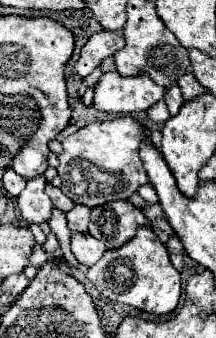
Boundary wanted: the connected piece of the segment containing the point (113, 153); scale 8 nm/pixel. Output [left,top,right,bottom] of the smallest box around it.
[57,115,149,207]

